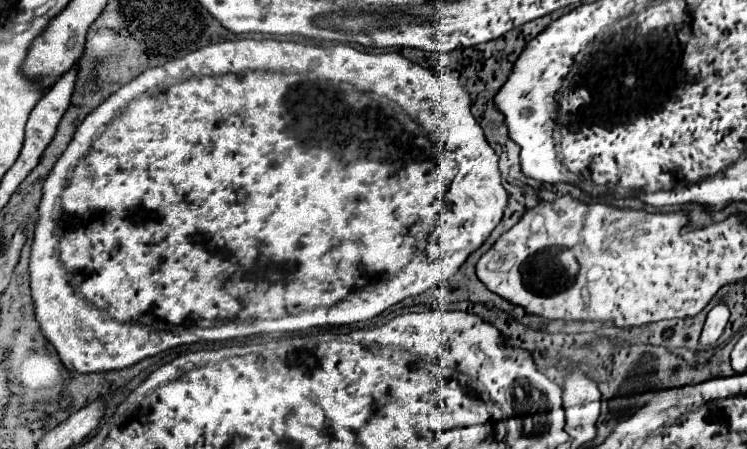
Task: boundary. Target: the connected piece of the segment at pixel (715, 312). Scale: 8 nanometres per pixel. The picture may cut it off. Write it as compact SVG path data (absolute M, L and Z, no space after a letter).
M719 302L707 314L707 320L705 320L705 326L703 326L703 334L701 334L701 344L703 346L713 344L721 336L721 332L725 330L727 320L729 320L729 308L727 308L725 302Z

